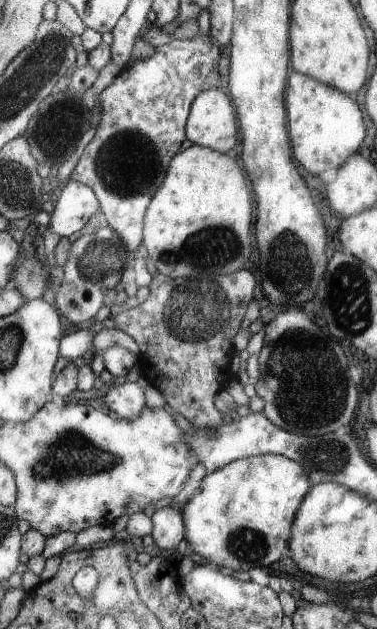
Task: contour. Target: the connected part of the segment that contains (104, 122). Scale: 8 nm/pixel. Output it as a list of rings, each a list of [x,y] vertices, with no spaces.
[[[199,32],[193,39],[177,39],[165,45],[156,46],[156,51],[145,61],[123,67],[112,83],[99,95],[102,118],[95,135],[84,148],[83,154],[70,174],[70,179],[88,185],[100,200],[101,210],[111,229],[123,239],[129,251],[127,269],[123,272],[117,287],[109,291],[103,305],[113,305],[117,295],[125,289],[125,283],[135,280],[134,260],[139,255],[139,245],[143,244],[144,217],[151,199],[166,179],[169,162],[185,141],[185,121],[187,121],[193,99],[207,89],[219,86],[219,54],[221,46],[211,36]]]

